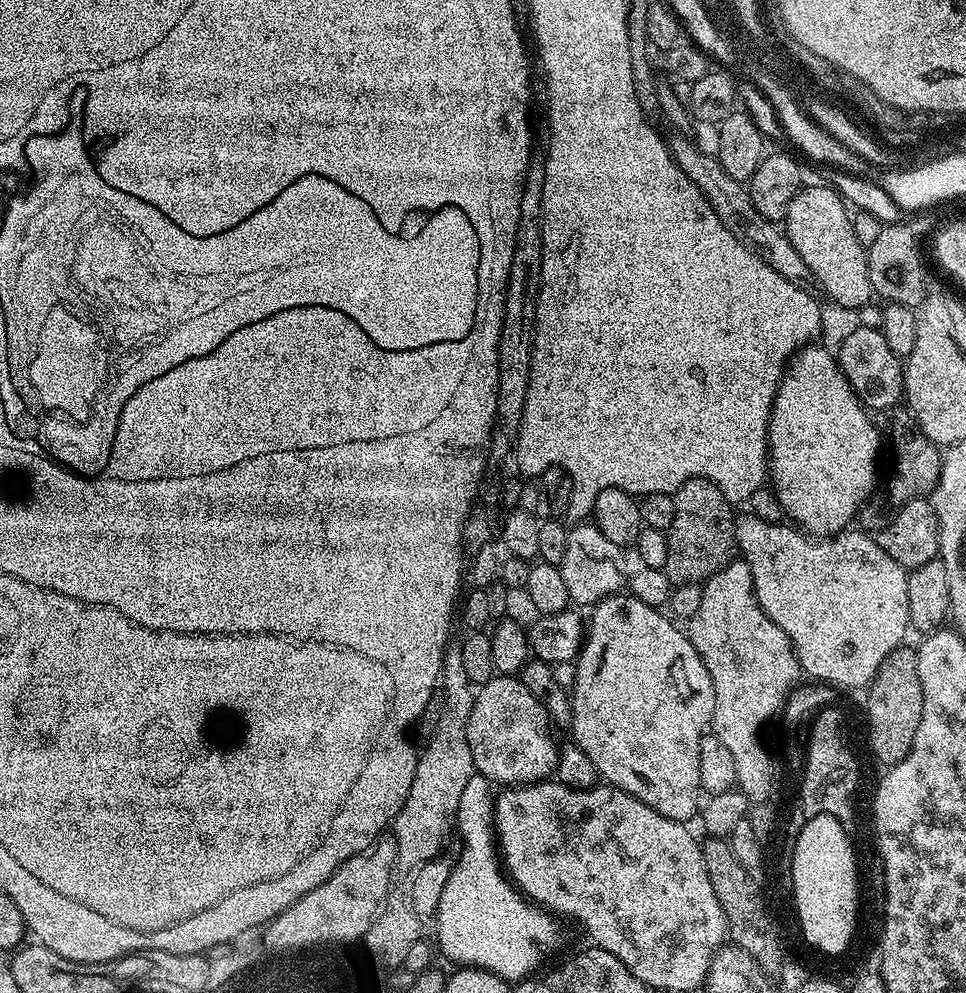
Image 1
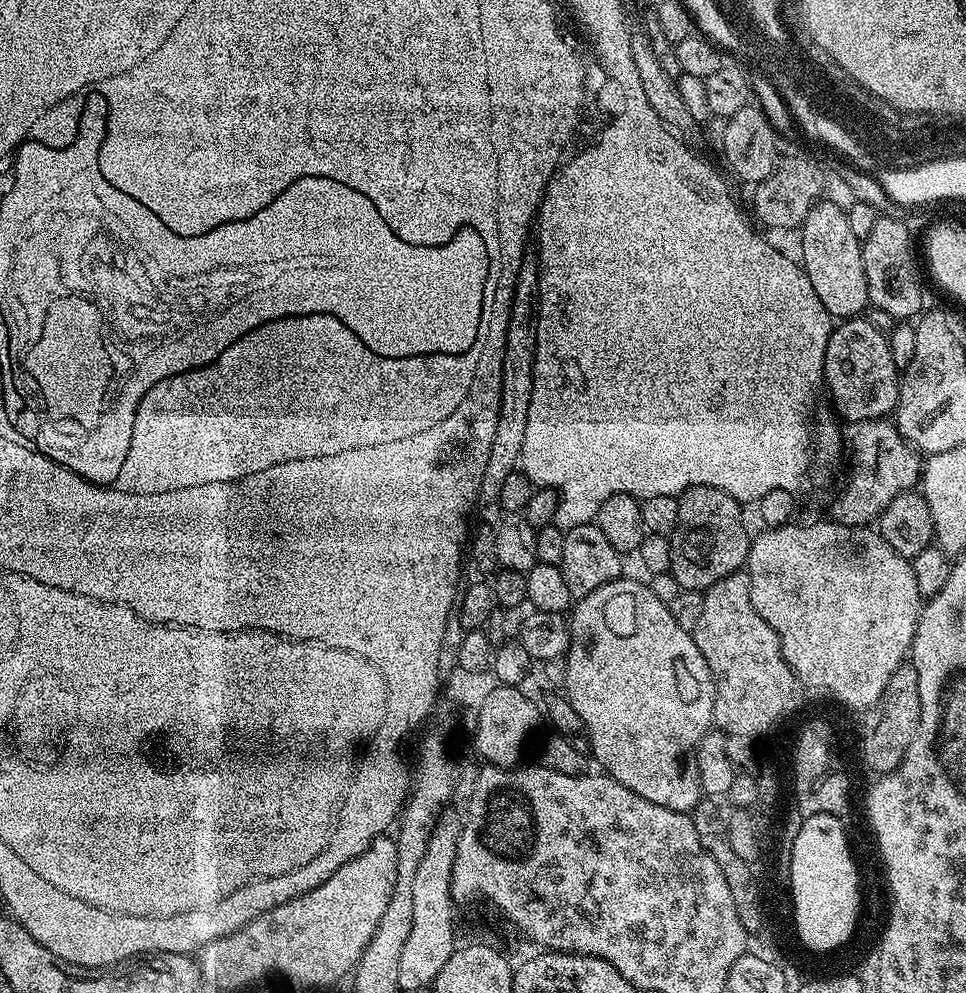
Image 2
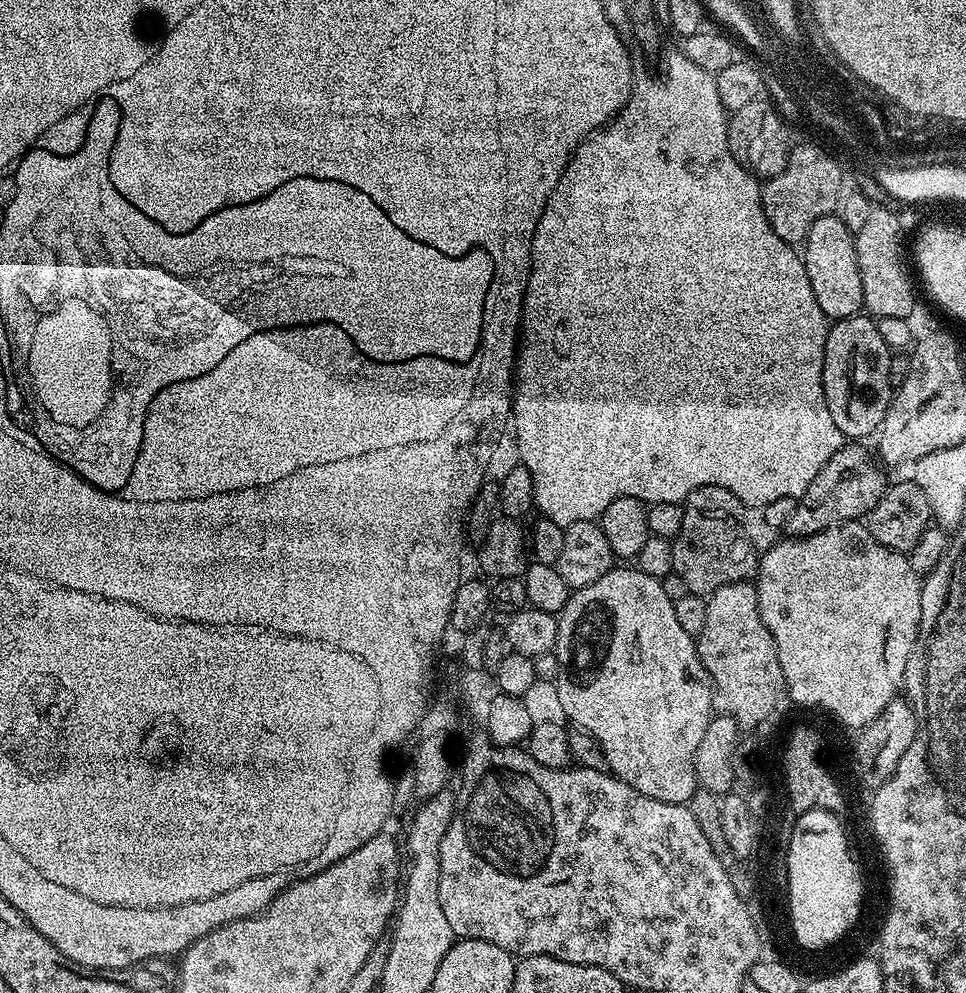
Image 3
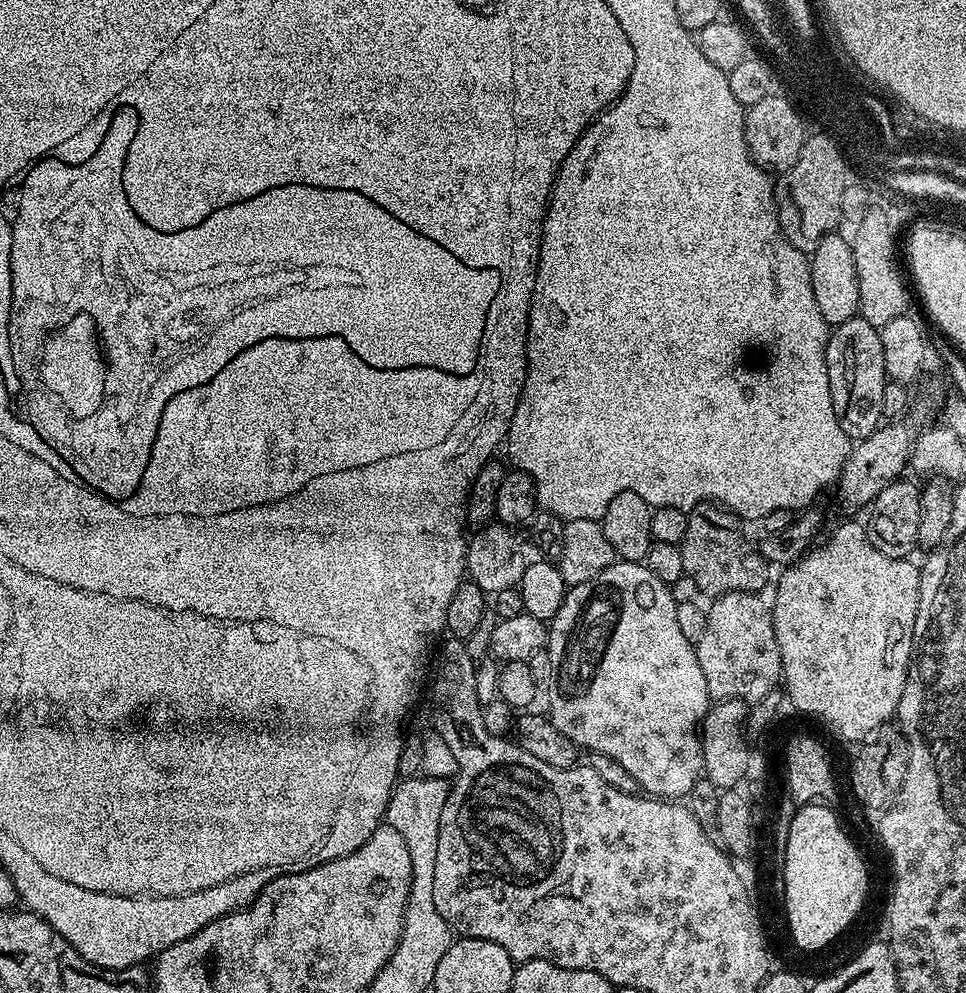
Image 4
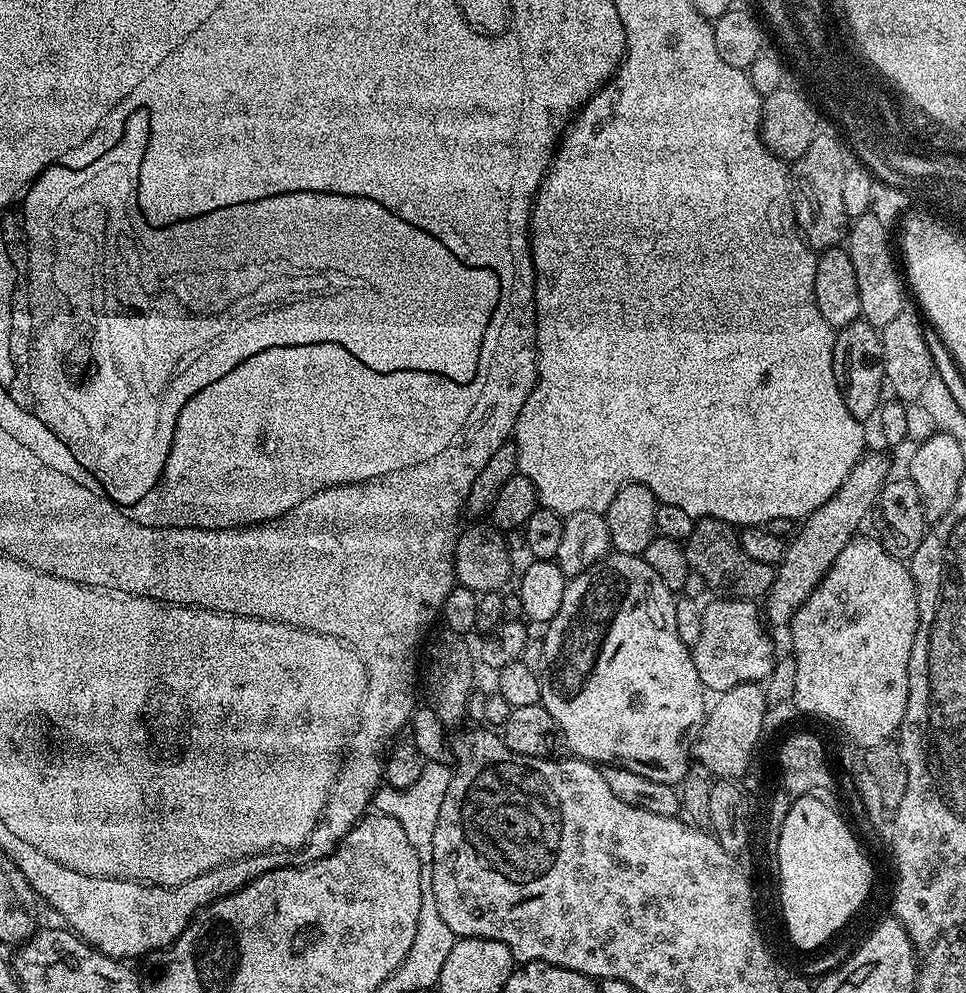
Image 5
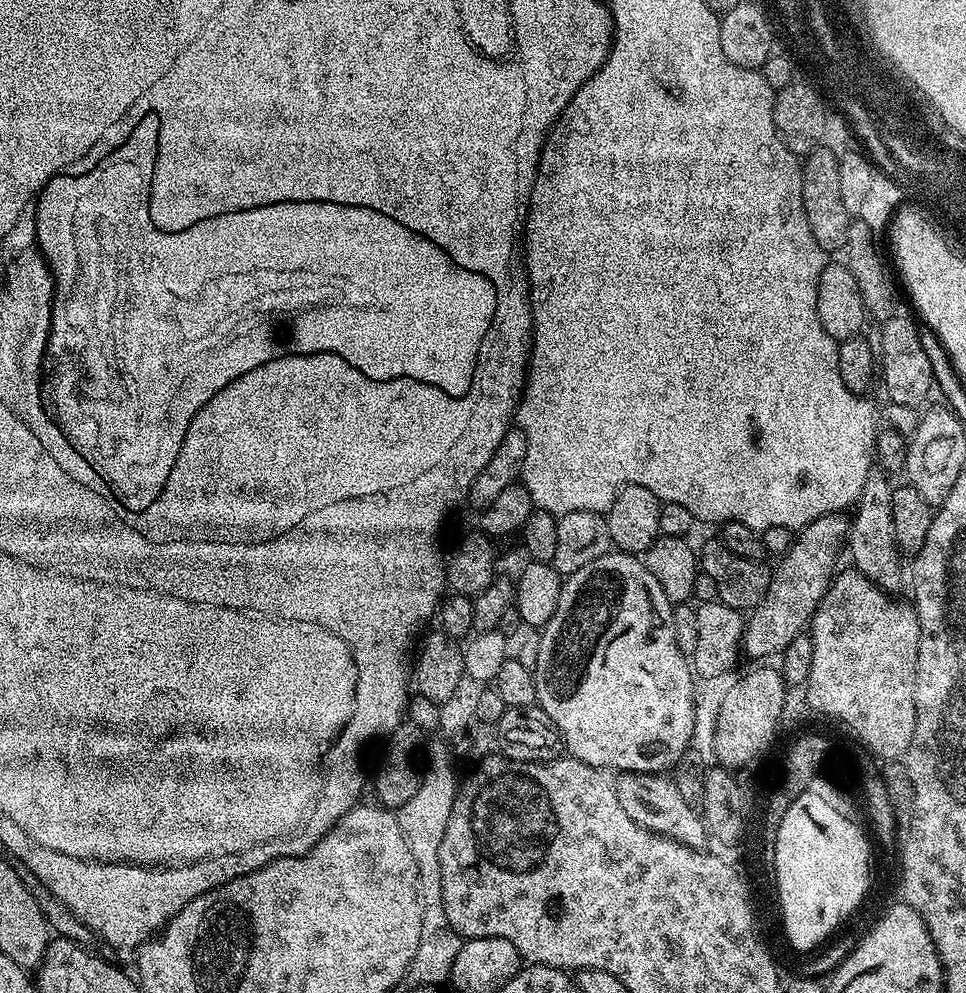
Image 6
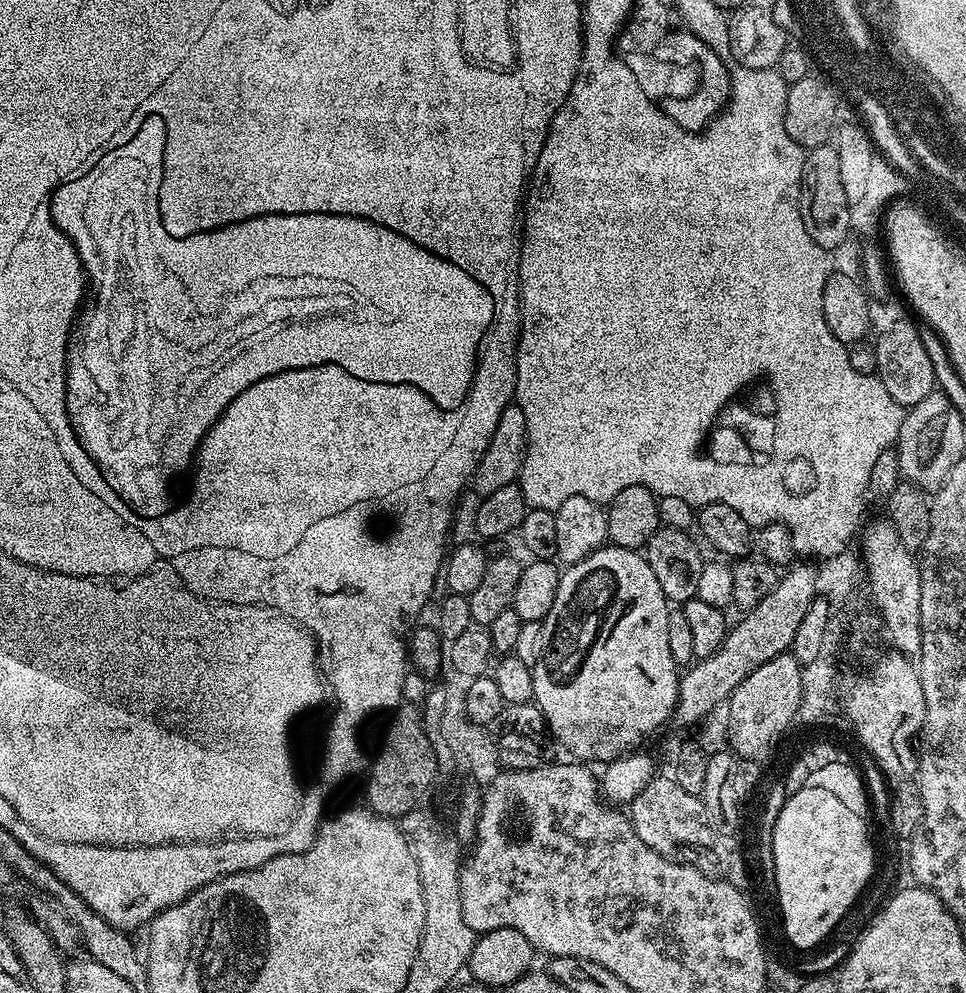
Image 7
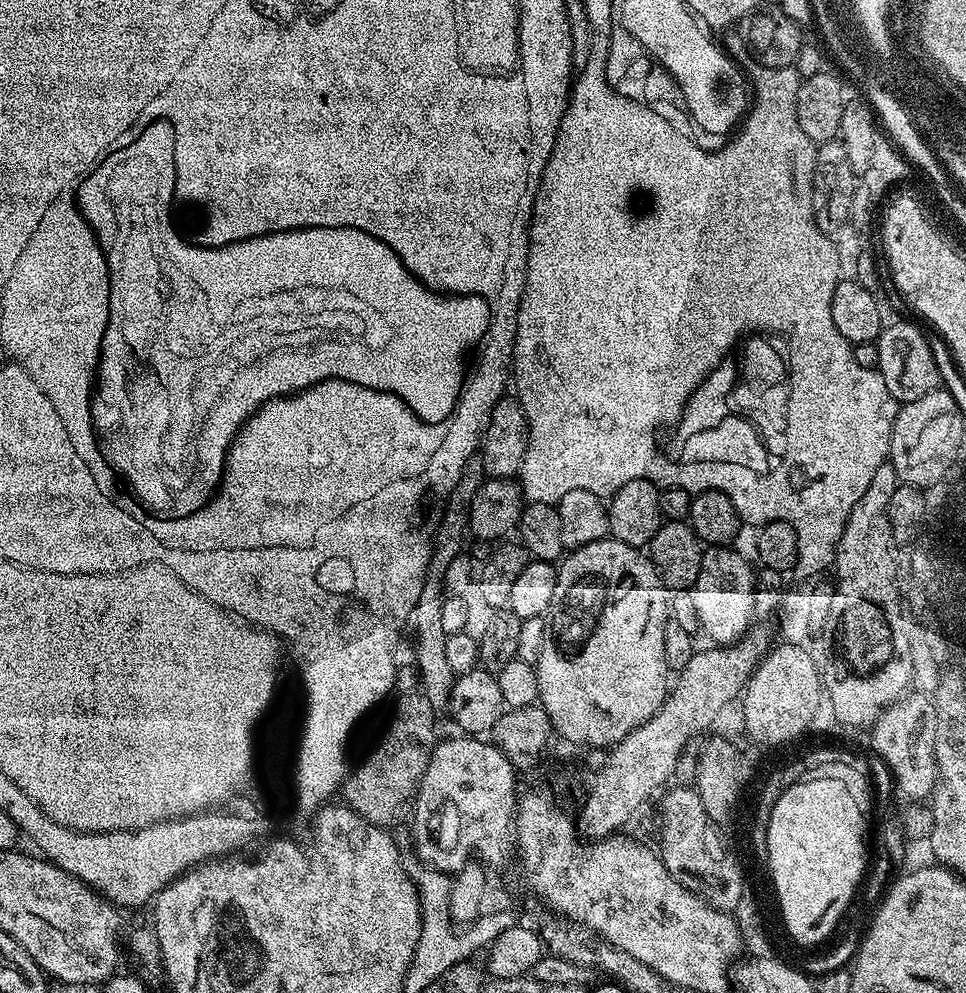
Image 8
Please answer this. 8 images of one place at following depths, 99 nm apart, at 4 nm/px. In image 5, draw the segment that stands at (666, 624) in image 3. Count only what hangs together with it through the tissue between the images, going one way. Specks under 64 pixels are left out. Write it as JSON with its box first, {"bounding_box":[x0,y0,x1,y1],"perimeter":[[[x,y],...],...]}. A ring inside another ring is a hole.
{"bounding_box":[540,552,706,786],"perimeter":[[[621,552],[609,554],[594,566],[590,566],[590,570],[568,580],[566,590],[562,594],[562,606],[558,606],[558,614],[554,614],[554,618],[546,626],[545,632],[548,633],[543,633],[542,636],[546,666],[540,676],[540,703],[546,710],[550,710],[550,718],[558,722],[564,735],[567,751],[573,757],[589,761],[597,766],[616,764],[619,768],[634,770],[634,774],[642,774],[642,778],[650,778],[650,782],[662,782],[673,786],[682,784],[694,756],[697,735],[700,727],[704,725],[706,689],[698,678],[698,670],[692,661],[689,645],[684,644],[682,638],[678,638],[678,626],[674,626],[675,609],[674,594],[666,586],[666,582],[662,582],[662,578],[658,578],[658,574],[650,570],[643,555],[631,556]]]}

